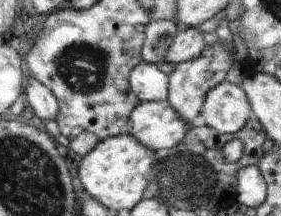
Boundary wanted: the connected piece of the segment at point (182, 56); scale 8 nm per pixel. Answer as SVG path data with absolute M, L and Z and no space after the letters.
M188 28L174 36L172 44L164 54L164 62L174 66L180 65L185 61L200 57L206 47L209 47L204 39L204 32L196 28Z

